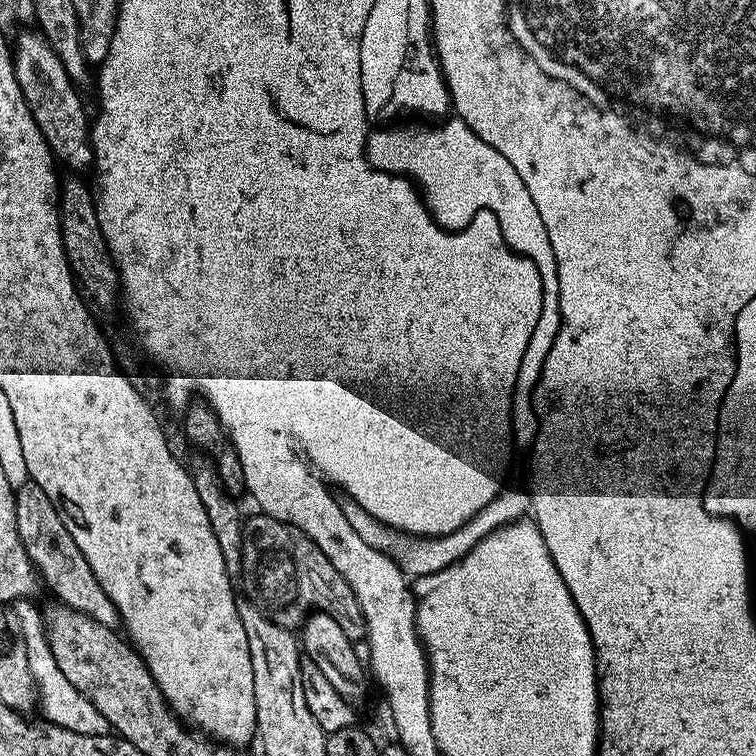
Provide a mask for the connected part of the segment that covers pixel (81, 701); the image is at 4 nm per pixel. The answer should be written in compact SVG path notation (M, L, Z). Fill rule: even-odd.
M31 599L17 600L11 605L11 610L18 618L18 626L22 626L22 638L26 638L26 658L30 662L30 674L36 683L39 711L44 711L43 719L47 723L66 730L74 730L74 734L90 734L91 736L109 735L110 729L106 718L98 714L98 710L66 679L66 674L58 670L58 662L50 650L48 634L44 626L41 609L32 605Z

